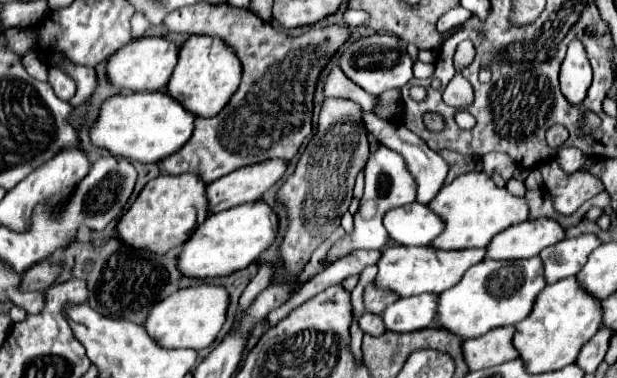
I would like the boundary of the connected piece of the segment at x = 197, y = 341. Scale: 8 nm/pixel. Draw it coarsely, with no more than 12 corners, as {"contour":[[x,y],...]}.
{"contour":[[223,285],[179,289],[151,309],[161,347],[199,351],[225,323]]}

